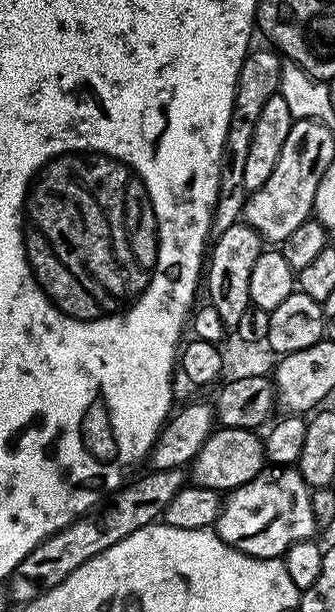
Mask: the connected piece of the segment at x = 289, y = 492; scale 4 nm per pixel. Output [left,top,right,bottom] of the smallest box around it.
[213,468,317,558]

